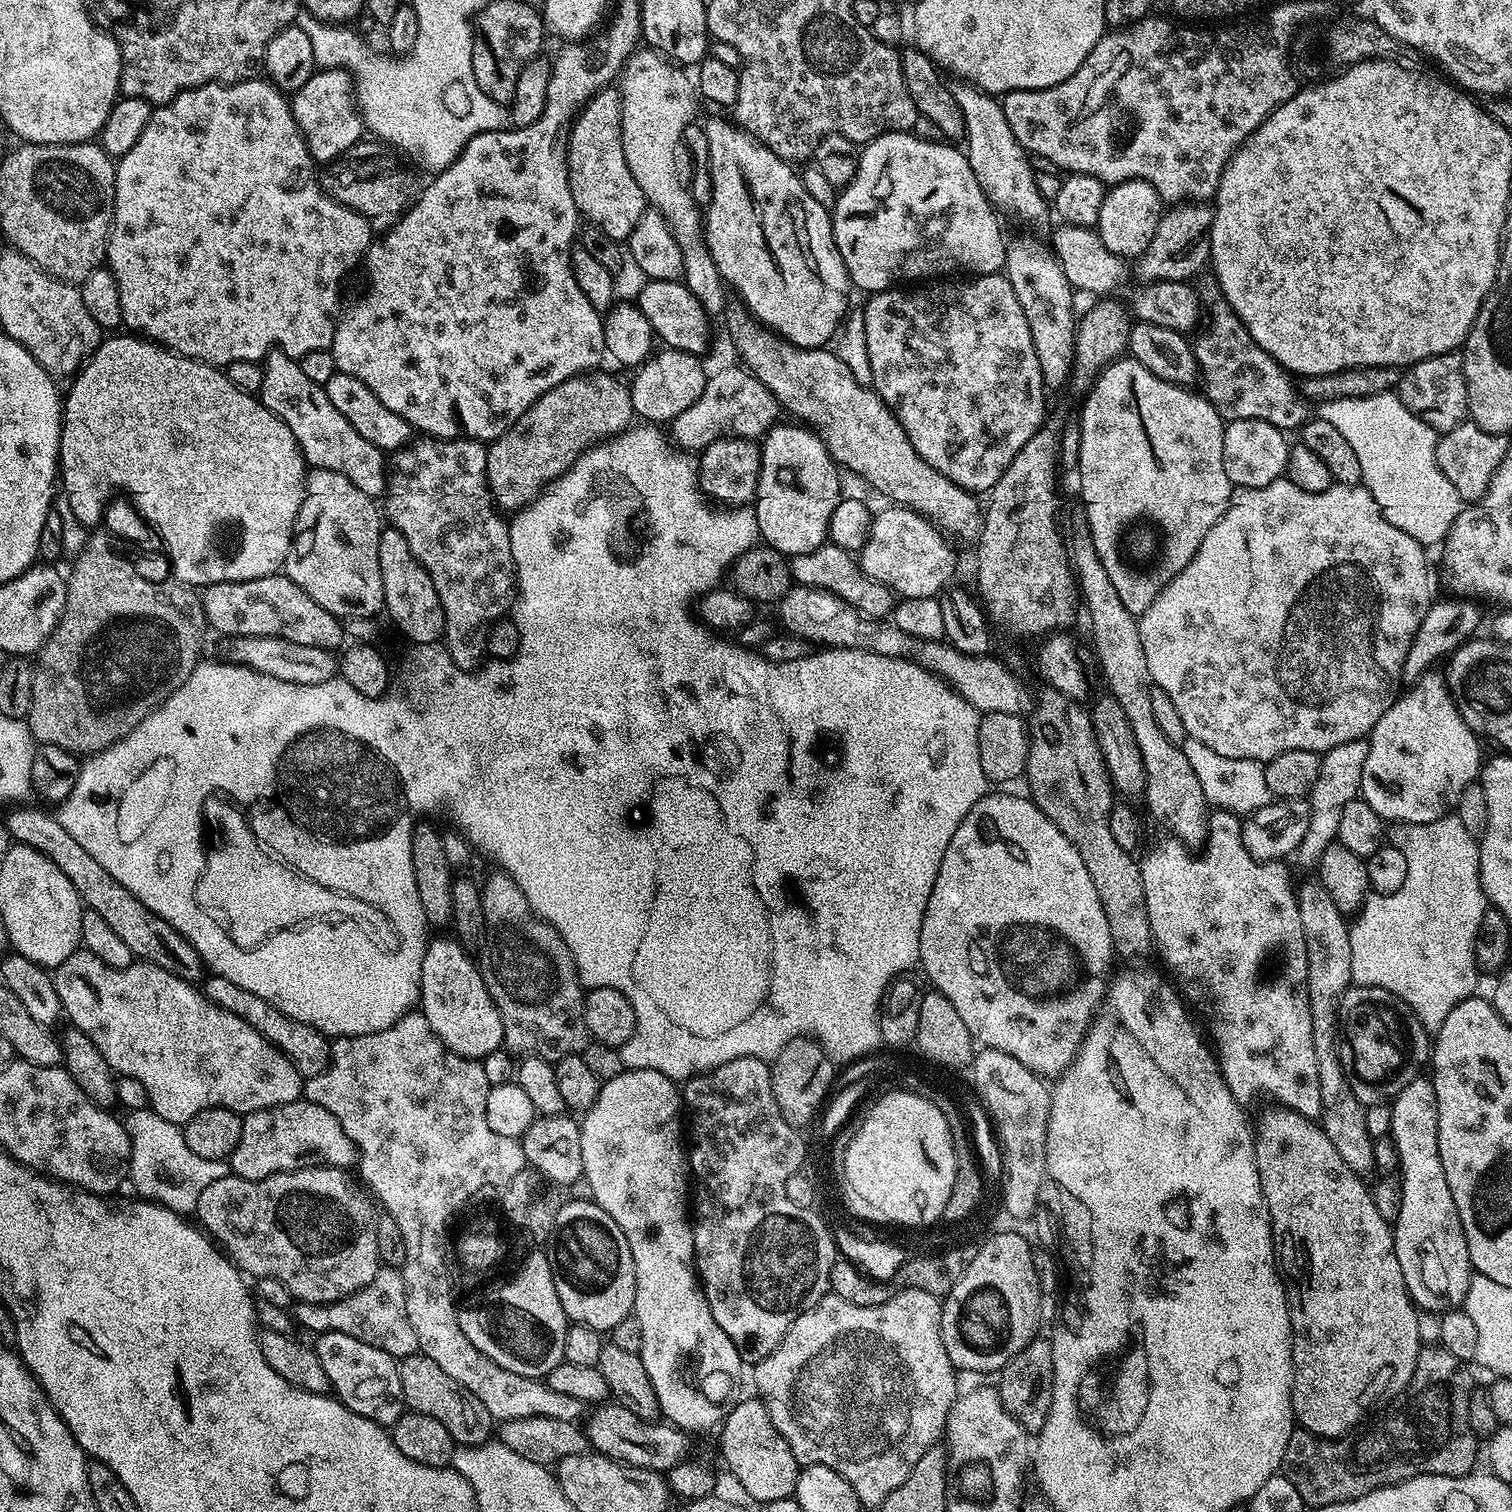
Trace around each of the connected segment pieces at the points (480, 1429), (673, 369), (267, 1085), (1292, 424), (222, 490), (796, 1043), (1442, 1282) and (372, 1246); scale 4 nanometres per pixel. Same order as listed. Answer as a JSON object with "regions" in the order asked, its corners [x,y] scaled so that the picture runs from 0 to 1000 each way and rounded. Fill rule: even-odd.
{"regions":[[[[280,896],[269,897],[264,900],[265,911],[266,911],[266,922],[267,928],[276,935],[283,935],[289,940],[292,940],[295,946],[298,946],[298,951],[302,956],[312,959],[317,955],[322,955],[327,950],[327,940],[324,933],[313,925],[305,915],[300,914],[287,898]],[[326,944],[326,944],[325,944]]],[[[440,229],[437,233],[429,236],[423,243],[420,244],[419,251],[417,251],[418,261],[418,272],[424,278],[431,279],[434,282],[439,282],[447,278],[451,271],[456,271],[462,263],[464,263],[464,258],[467,255],[469,247],[463,241],[462,235],[452,233],[451,231]]],[[[52,628],[49,631],[46,631],[46,634],[44,634],[44,636],[41,636],[36,641],[34,647],[38,655],[40,665],[44,675],[45,672],[44,677],[48,680],[54,681],[54,684],[57,684],[57,687],[60,687],[60,689],[62,689],[62,692],[65,692],[65,694],[67,694],[67,700],[70,700],[75,710],[91,713],[91,716],[94,716],[94,718],[97,718],[98,722],[98,732],[107,739],[112,741],[113,743],[121,745],[132,735],[137,733],[151,733],[158,737],[163,737],[199,727],[202,712],[199,712],[198,708],[190,700],[186,697],[177,687],[171,684],[171,681],[168,681],[168,679],[165,679],[165,676],[160,676],[160,673],[157,673],[157,671],[152,671],[152,668],[147,668],[142,663],[136,661],[134,655],[129,650],[112,644],[112,642],[107,642],[107,639],[89,636],[85,640],[71,640],[70,636],[67,636],[67,634],[65,634],[65,631]]],[[[813,210],[810,214],[810,222],[804,220],[802,225],[794,222],[788,226],[788,233],[791,237],[792,254],[795,261],[803,269],[803,271],[810,278],[834,278],[840,279],[847,284],[859,284],[866,277],[866,268],[864,267],[858,252],[851,243],[849,243],[824,218],[817,225],[817,211]]],[[[74,221],[72,224],[67,224],[66,228],[64,229],[63,232],[58,236],[55,243],[50,247],[49,251],[47,252],[48,254],[45,257],[45,263],[43,261],[41,265],[41,277],[40,278],[40,304],[38,305],[38,317],[41,321],[41,325],[46,328],[46,335],[49,337],[49,342],[51,343],[52,345],[56,348],[61,348],[61,347],[65,347],[69,341],[69,335],[72,331],[75,330],[75,326],[81,327],[84,330],[87,331],[89,335],[94,341],[95,341],[95,345],[97,345],[101,349],[103,349],[106,353],[106,359],[108,364],[111,364],[111,368],[114,370],[114,376],[116,378],[116,383],[118,386],[122,388],[137,388],[143,386],[152,386],[157,384],[167,384],[173,383],[177,381],[185,379],[188,374],[188,370],[189,366],[192,364],[193,360],[194,349],[195,348],[195,343],[197,340],[197,337],[200,335],[201,331],[201,319],[202,317],[202,305],[201,301],[198,299],[197,292],[194,290],[194,287],[192,287],[192,282],[189,282],[189,279],[187,279],[183,274],[179,271],[176,271],[176,269],[173,267],[169,262],[164,262],[160,258],[157,258],[155,255],[151,253],[150,248],[146,244],[139,241],[134,241],[133,238],[126,238],[125,235],[118,235],[116,233],[97,224],[93,224],[90,221],[82,221],[85,222],[77,222],[79,221]]],[[[532,684],[520,689],[519,694],[510,702],[509,706],[512,729],[515,729],[515,734],[517,734],[520,742],[530,745],[538,739],[540,741],[546,728],[545,724],[550,720],[552,707],[552,702],[542,688]]],[[[938,713],[930,718],[920,728],[921,747],[919,753],[926,764],[925,785],[926,800],[922,809],[922,819],[925,837],[927,837],[927,845],[930,845],[931,856],[937,866],[942,868],[957,869],[968,862],[971,851],[975,843],[972,835],[972,827],[970,824],[970,816],[962,798],[962,790],[956,784],[956,774],[954,774],[954,766],[951,763],[951,726],[948,724],[946,714]]],[[[216,771],[198,772],[194,775],[185,775],[173,780],[163,780],[159,778],[151,776],[144,779],[144,782],[142,782],[139,784],[136,784],[136,787],[134,787],[128,804],[129,806],[132,806],[133,810],[132,810],[132,812],[147,826],[151,833],[159,839],[159,842],[163,843],[165,845],[167,843],[167,845],[184,845],[184,848],[187,848],[187,851],[189,851],[189,853],[192,853],[194,858],[202,862],[220,862],[222,860],[228,860],[237,853],[245,851],[245,848],[247,848],[247,845],[253,838],[250,827],[249,797],[247,796],[247,792],[235,780],[233,781],[230,777],[231,776],[227,772],[218,772]]]]}

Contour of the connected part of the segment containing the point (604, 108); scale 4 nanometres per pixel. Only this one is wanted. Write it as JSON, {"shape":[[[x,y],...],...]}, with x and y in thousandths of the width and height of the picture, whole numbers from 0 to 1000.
{"shape":[[[401,58],[394,62],[384,72],[383,77],[378,80],[376,89],[376,120],[377,128],[380,128],[382,141],[388,147],[396,152],[403,155],[403,157],[411,160],[415,159],[415,155],[422,149],[422,144],[427,139],[427,133],[422,120],[419,120],[419,115],[417,115],[417,110],[414,110],[414,102],[411,99],[411,67],[408,59]]]}

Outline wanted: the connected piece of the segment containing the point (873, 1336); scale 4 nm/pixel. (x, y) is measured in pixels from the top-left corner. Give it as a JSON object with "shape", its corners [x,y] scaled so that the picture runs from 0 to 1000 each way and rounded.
{"shape":[[[601,852],[593,854],[587,861],[583,861],[581,864],[566,864],[558,858],[548,856],[542,859],[536,866],[528,869],[528,872],[525,872],[525,874],[520,880],[516,890],[499,903],[500,918],[503,920],[501,921],[502,925],[505,926],[509,938],[513,945],[517,948],[517,951],[520,951],[526,966],[530,970],[535,968],[549,970],[549,972],[557,975],[557,978],[560,978],[560,980],[562,980],[569,995],[581,996],[585,995],[586,991],[589,991],[589,988],[591,988],[591,985],[594,985],[594,983],[597,983],[597,980],[599,980],[599,978],[602,975],[602,972],[604,972],[607,964],[610,964],[610,962],[612,962],[612,959],[615,959],[615,956],[625,949],[627,936],[634,923],[634,919],[632,919],[634,907],[630,904],[628,898],[626,896],[626,890],[623,888],[622,864],[622,858],[612,856],[612,853],[602,853]]]}

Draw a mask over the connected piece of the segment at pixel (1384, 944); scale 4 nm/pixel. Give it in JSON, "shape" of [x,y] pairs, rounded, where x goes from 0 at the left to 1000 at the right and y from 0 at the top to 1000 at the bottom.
{"shape":[[[958,538],[953,542],[943,545],[927,545],[921,547],[921,548],[921,550],[921,548],[919,550],[919,558],[920,560],[927,562],[927,565],[930,567],[930,575],[931,576],[930,583],[927,583],[927,589],[925,589],[922,591],[917,591],[916,593],[912,591],[905,592],[896,606],[896,608],[897,608],[897,611],[896,608],[896,610],[892,613],[894,649],[895,651],[901,653],[916,653],[919,655],[919,657],[927,660],[927,663],[930,663],[934,666],[934,669],[939,674],[940,679],[945,684],[949,684],[952,682],[954,676],[956,676],[956,671],[959,671],[959,668],[962,668],[962,665],[964,665],[964,663],[970,661],[972,659],[977,655],[976,643],[978,644],[978,638],[976,637],[976,628],[980,604],[983,600],[983,593],[979,585],[979,559],[977,554],[973,553],[970,550],[970,546],[967,546],[967,544],[962,538]]]}

